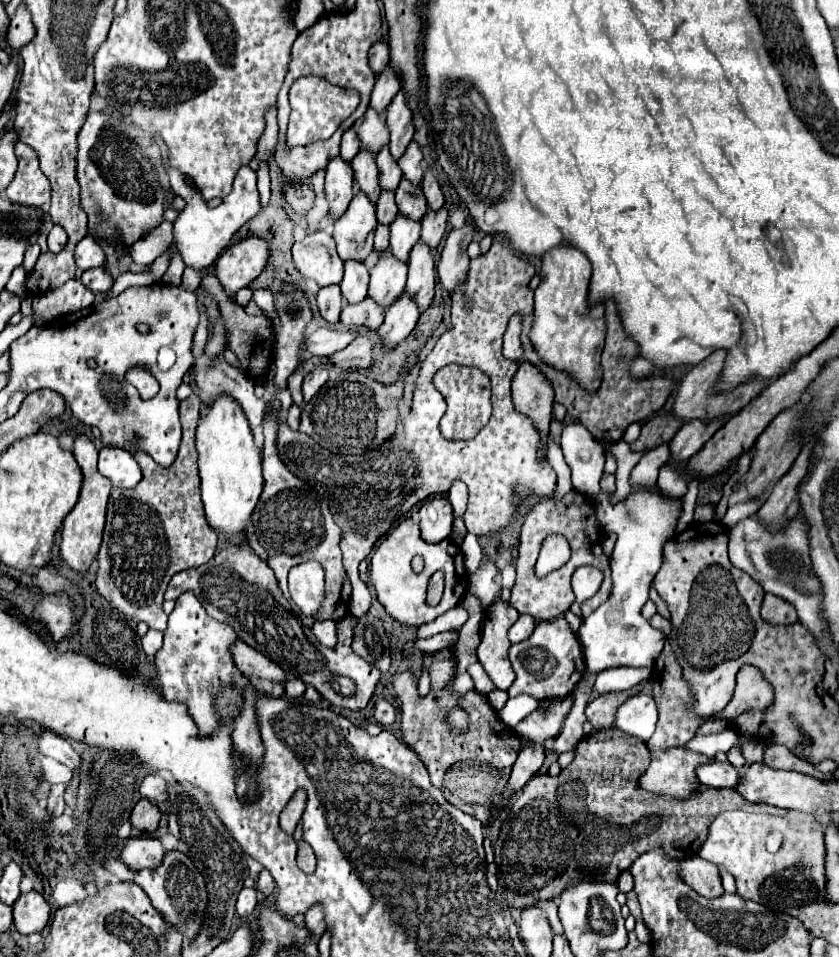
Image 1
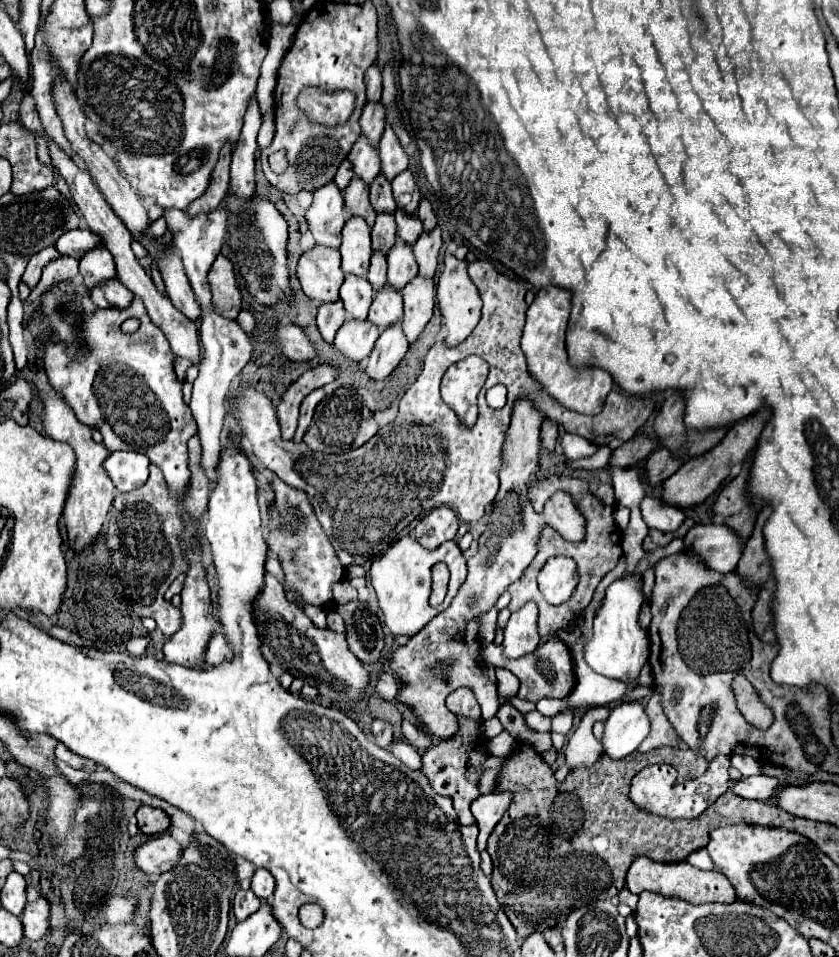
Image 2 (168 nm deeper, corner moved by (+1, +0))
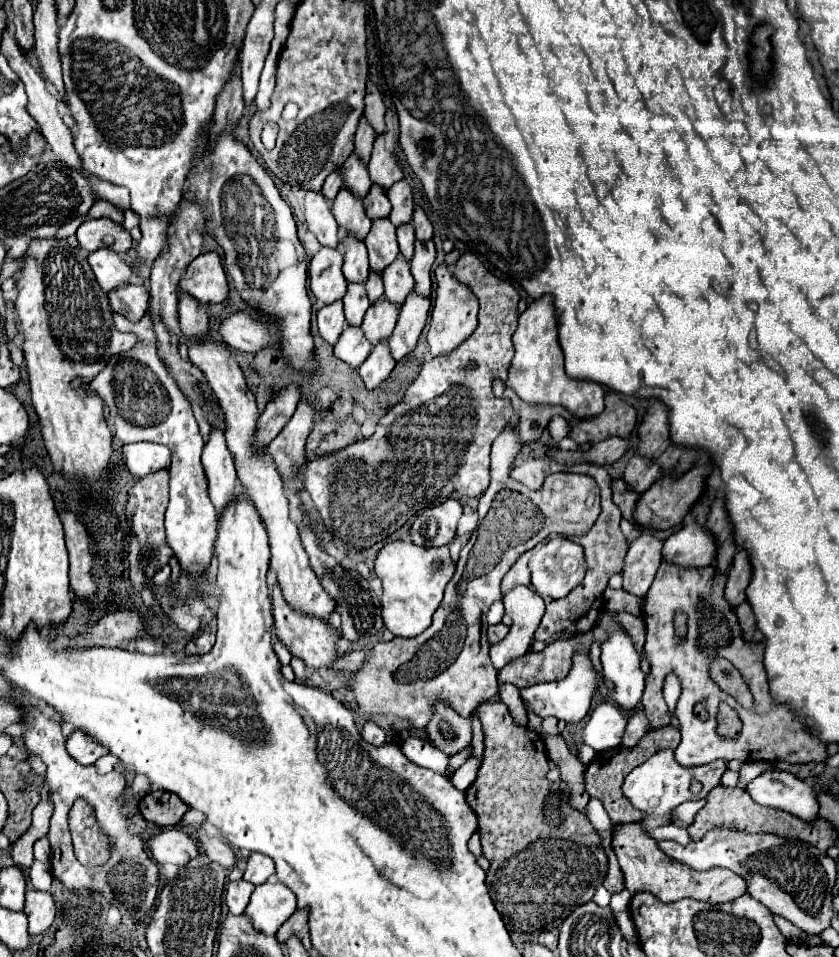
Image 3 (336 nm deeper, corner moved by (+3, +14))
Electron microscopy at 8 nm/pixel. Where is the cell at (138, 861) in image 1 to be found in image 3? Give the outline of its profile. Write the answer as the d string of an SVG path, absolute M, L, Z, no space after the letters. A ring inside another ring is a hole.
M165 828L149 838L149 852L155 862L163 864L187 864L191 858L199 856L197 842L179 828Z

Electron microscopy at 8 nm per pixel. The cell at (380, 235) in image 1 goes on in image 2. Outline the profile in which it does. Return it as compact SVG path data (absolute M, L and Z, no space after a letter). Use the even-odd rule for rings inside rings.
M373 252L371 256L371 268L369 268L369 274L367 274L367 280L371 282L373 290L381 290L385 284L387 284L387 258L379 252Z

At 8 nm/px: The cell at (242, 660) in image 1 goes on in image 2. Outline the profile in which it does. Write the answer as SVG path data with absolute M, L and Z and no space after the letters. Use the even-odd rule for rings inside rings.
M215 632L205 648L205 664L215 666L221 664L225 658L231 658L231 648L225 642L225 636L221 632Z

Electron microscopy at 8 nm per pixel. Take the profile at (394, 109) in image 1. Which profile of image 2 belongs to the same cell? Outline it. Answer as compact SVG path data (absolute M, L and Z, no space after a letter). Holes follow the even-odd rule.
M391 126L385 128L383 138L379 142L379 158L381 158L381 172L383 176L391 182L397 174L401 174L403 170L407 170L409 158L405 154L405 150L401 148L395 132Z

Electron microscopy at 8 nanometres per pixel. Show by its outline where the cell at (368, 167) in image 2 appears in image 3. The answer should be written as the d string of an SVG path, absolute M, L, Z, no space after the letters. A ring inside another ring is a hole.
M355 152L345 160L345 164L341 166L341 172L345 178L345 186L351 188L359 198L363 198L365 192L369 192L371 180L369 180L367 164Z

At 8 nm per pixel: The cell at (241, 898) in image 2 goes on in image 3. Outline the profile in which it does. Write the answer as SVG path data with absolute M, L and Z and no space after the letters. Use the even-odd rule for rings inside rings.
M237 880L237 882L229 882L227 890L225 890L225 902L229 906L231 914L243 914L245 906L249 904L251 892L255 890L253 884L249 884L247 880Z

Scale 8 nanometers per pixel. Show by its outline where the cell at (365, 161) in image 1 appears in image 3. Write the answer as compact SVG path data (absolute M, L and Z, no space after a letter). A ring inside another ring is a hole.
M343 186L333 202L333 216L341 228L341 234L355 234L363 240L371 228L371 218L367 216L363 202L347 186Z

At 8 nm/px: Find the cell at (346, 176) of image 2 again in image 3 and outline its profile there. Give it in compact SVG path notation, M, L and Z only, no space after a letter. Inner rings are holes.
M337 168L335 172L331 172L331 174L327 176L327 180L325 180L321 192L325 194L327 200L333 200L333 198L337 196L337 192L341 190L341 186L343 186L343 180L341 180L341 168Z

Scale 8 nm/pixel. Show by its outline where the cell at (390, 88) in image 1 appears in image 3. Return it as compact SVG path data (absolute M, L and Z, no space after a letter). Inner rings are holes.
M361 116L359 128L357 128L357 134L355 134L355 152L357 152L357 154L361 156L361 160L365 160L365 162L369 162L375 136L377 136L377 134L375 134L373 126L367 122L365 116Z

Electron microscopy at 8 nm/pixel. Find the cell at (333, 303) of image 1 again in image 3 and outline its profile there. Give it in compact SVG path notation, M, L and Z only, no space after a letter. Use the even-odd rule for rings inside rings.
M337 300L333 304L323 306L317 312L317 326L319 326L319 334L325 338L325 342L335 344L337 342L337 336L347 326L345 314L343 314L343 302Z

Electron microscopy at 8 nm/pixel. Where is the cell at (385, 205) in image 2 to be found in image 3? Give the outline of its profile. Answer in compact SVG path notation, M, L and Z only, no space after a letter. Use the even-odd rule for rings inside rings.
M373 184L369 194L363 198L363 206L365 206L365 212L369 214L371 220L389 216L389 212L391 212L391 204L389 204L387 192L383 192L383 188L377 186L377 184Z

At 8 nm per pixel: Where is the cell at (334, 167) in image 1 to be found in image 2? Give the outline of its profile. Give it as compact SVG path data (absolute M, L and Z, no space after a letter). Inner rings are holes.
M329 182L327 186L315 190L313 204L307 210L305 220L317 244L339 248L341 230L347 222L347 214L343 206L343 192L339 192L335 182Z

